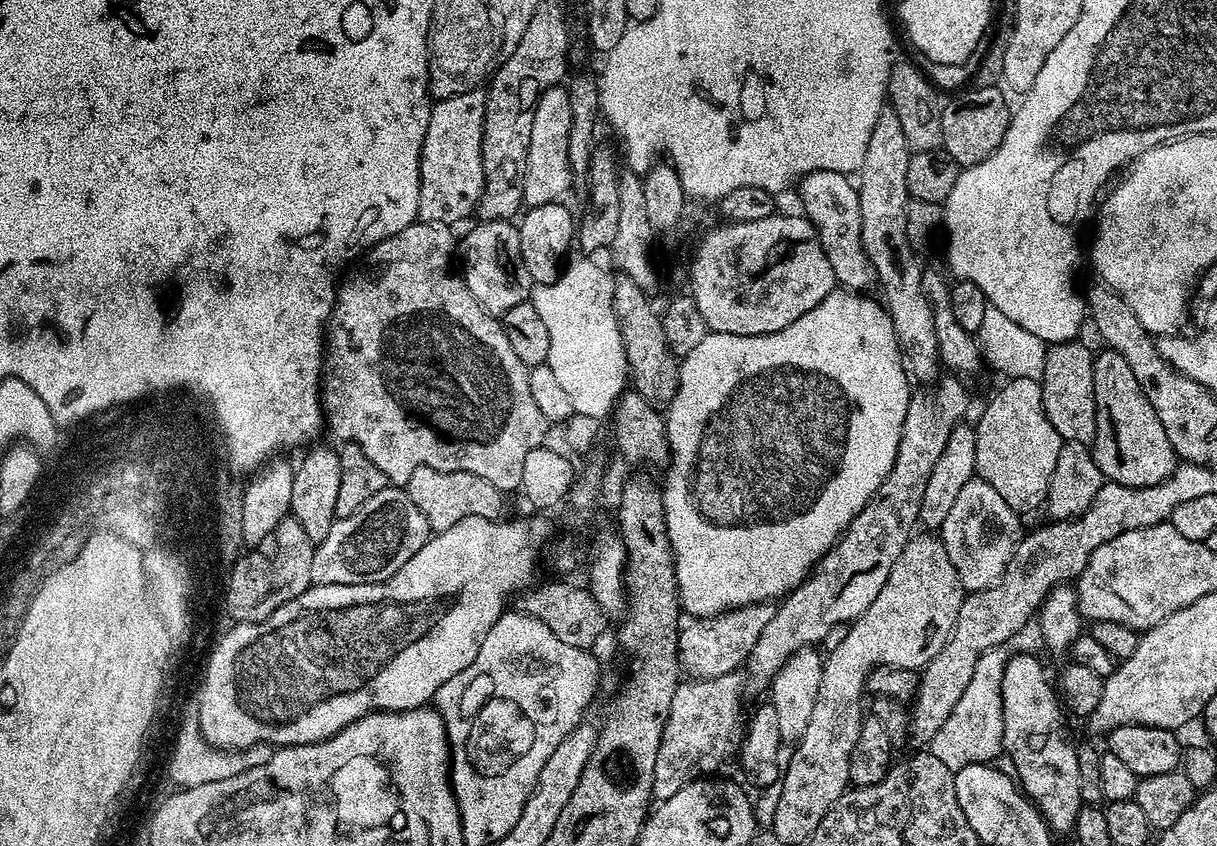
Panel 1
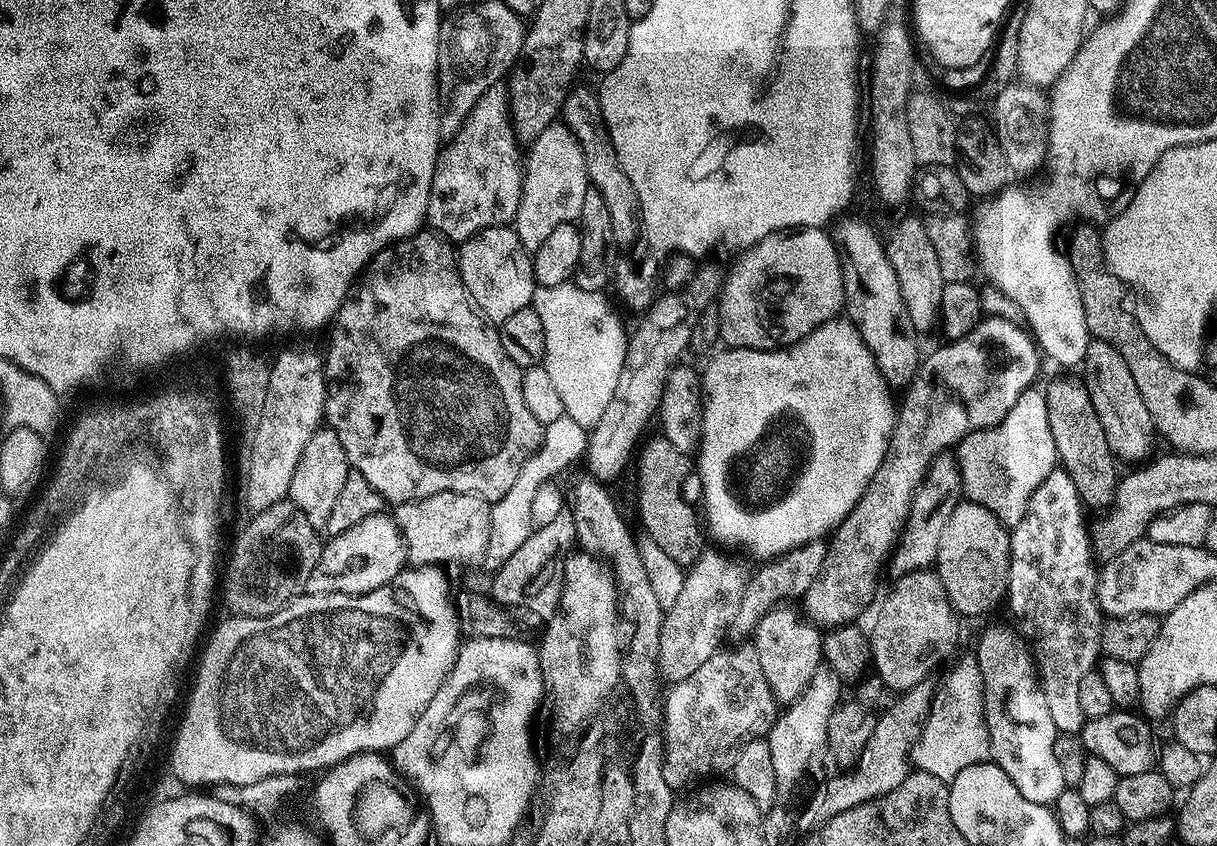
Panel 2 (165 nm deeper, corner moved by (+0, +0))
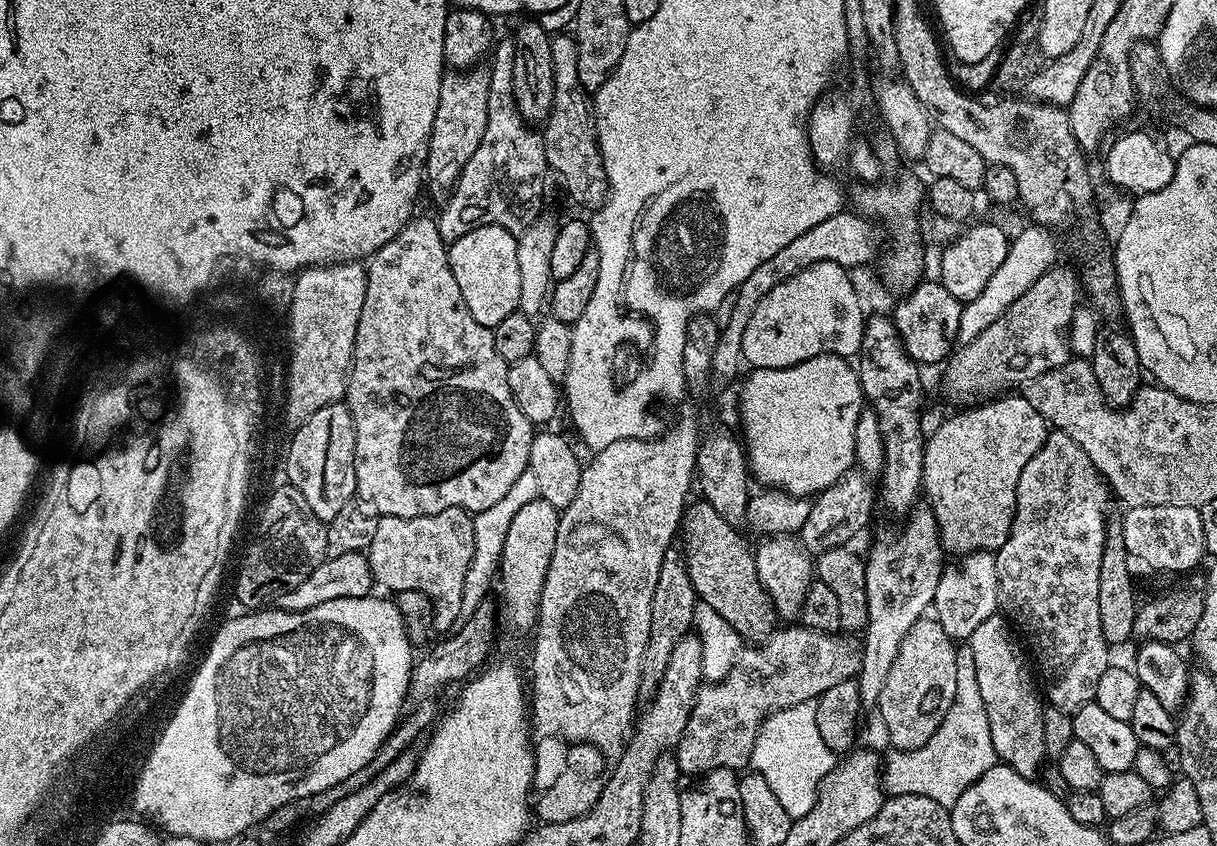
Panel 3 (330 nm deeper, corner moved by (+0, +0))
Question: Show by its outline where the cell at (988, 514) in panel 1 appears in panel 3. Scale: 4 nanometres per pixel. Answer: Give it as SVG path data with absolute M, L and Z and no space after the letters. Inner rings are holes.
M991 551L966 552L945 563L942 578L938 578L934 619L940 623L942 630L946 630L953 642L971 641L974 630L978 630L986 618L997 615L997 612L998 570L995 555Z

